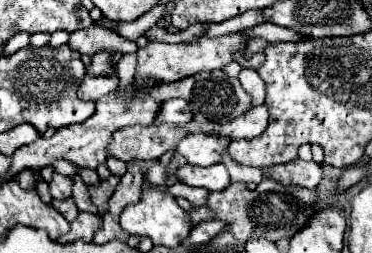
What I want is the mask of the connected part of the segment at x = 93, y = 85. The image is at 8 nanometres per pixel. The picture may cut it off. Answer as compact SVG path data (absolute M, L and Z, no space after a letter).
M85 75L77 95L79 99L83 101L97 101L99 97L115 91L119 85L119 77L113 75L113 77L93 77L93 75Z

